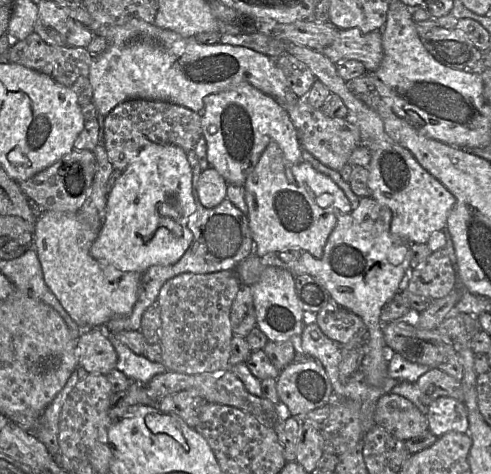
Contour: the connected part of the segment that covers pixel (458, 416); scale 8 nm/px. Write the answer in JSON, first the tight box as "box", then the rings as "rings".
{"box":[428,397,468,437],"rings":[[[439,397],[428,406],[428,431],[437,437],[449,432],[468,433],[468,411],[464,402]]]}

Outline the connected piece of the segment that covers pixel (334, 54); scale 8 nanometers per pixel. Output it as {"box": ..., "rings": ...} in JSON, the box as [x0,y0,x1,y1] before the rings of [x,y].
{"box":[321,28,384,72],"rings":[[[357,28],[339,31],[337,38],[321,51],[327,58],[335,64],[344,60],[357,60],[367,72],[379,68],[384,57],[381,31],[364,33]]]}

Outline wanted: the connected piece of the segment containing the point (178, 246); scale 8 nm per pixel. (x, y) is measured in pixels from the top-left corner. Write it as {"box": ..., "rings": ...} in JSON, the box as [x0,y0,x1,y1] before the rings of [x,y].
{"box":[90,144,196,273],"rings":[[[151,144],[143,148],[136,158],[121,172],[120,177],[108,193],[104,221],[98,236],[90,246],[90,255],[96,260],[106,262],[119,270],[128,272],[143,273],[147,268],[153,265],[171,265],[176,263],[190,247],[193,240],[193,234],[187,226],[189,216],[196,210],[196,203],[193,197],[192,178],[190,164],[186,152],[182,148],[174,145],[160,144]]]}

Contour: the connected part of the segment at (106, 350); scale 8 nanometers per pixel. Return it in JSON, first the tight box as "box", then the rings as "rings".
{"box":[76,328,117,376],"rings":[[[83,328],[76,340],[78,367],[88,373],[106,376],[116,369],[117,353],[109,339],[98,328]]]}

